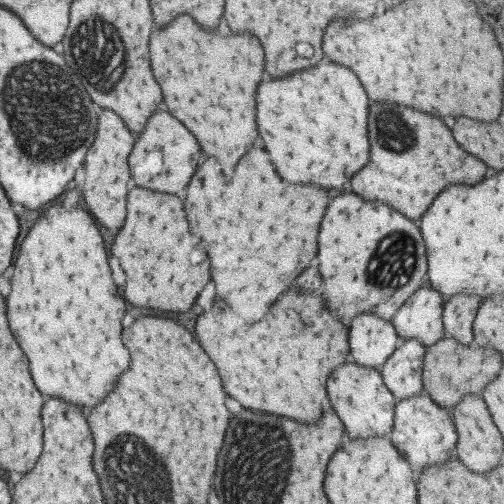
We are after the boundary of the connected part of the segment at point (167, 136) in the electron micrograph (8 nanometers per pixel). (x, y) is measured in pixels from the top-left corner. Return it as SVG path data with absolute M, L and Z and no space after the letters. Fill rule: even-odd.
M156 112L148 120L144 134L134 144L128 164L130 164L130 174L136 186L176 194L178 190L186 188L186 184L194 176L200 158L204 158L200 152L200 146L196 138L184 128L184 124L176 120L174 116L170 116L168 112Z

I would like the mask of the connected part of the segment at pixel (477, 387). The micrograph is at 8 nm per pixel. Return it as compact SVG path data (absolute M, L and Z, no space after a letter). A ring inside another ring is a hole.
M445 335L435 345L428 346L423 362L423 390L436 404L452 410L465 394L480 394L496 374L502 370L502 358L496 350L484 350L478 346L460 344L455 338Z

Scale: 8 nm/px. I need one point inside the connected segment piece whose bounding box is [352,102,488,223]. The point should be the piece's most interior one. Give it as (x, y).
(409, 177)

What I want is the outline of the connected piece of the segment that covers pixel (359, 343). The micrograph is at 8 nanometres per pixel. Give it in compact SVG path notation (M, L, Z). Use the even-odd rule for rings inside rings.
M363 312L349 327L350 359L366 368L380 371L399 346L400 338L391 321Z

